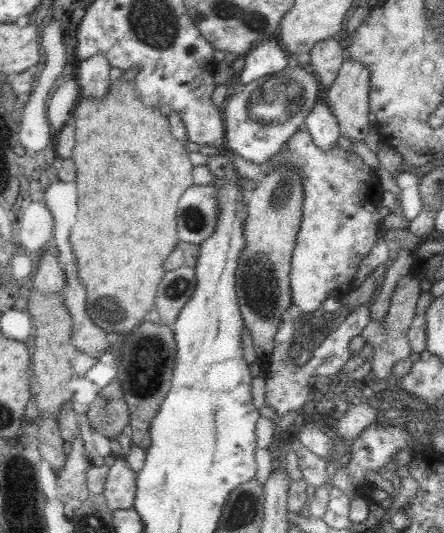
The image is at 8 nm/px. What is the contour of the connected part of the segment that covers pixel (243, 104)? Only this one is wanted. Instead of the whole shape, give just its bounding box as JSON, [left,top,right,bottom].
[222,61,322,168]

